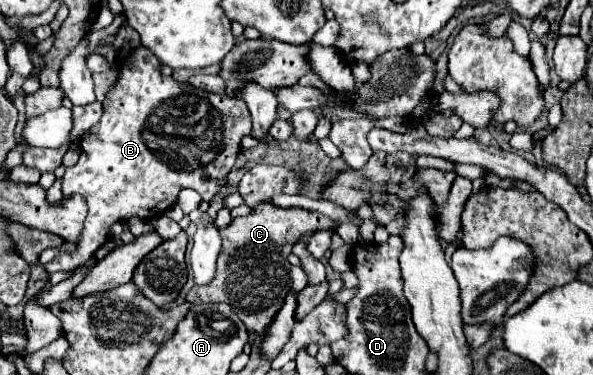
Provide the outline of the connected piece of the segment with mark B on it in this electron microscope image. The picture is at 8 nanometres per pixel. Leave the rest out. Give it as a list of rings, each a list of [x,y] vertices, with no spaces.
[[[145,47],[133,51],[131,61],[119,69],[117,85],[107,93],[103,101],[103,115],[91,131],[81,137],[81,157],[75,167],[67,167],[61,179],[63,201],[79,193],[87,201],[87,217],[83,223],[77,247],[71,253],[59,253],[51,263],[45,265],[47,273],[69,271],[81,267],[93,253],[107,241],[111,227],[117,221],[127,221],[137,215],[141,219],[155,219],[163,215],[175,201],[181,189],[195,189],[205,201],[211,201],[225,183],[227,173],[233,167],[233,157],[241,151],[243,135],[251,131],[251,117],[247,115],[247,105],[243,99],[207,93],[191,87],[189,83],[179,83],[173,77],[163,77],[159,71],[159,59],[151,55]]]

